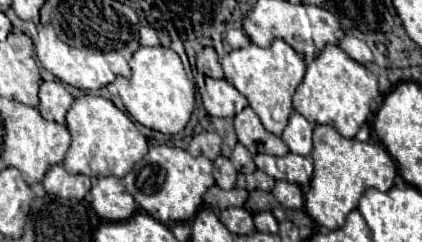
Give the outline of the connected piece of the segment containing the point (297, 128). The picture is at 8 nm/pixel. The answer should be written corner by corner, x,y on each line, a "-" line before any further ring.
292,112
280,138
290,148
292,154
308,156
312,152
312,128
314,126
304,116
300,116
298,112

